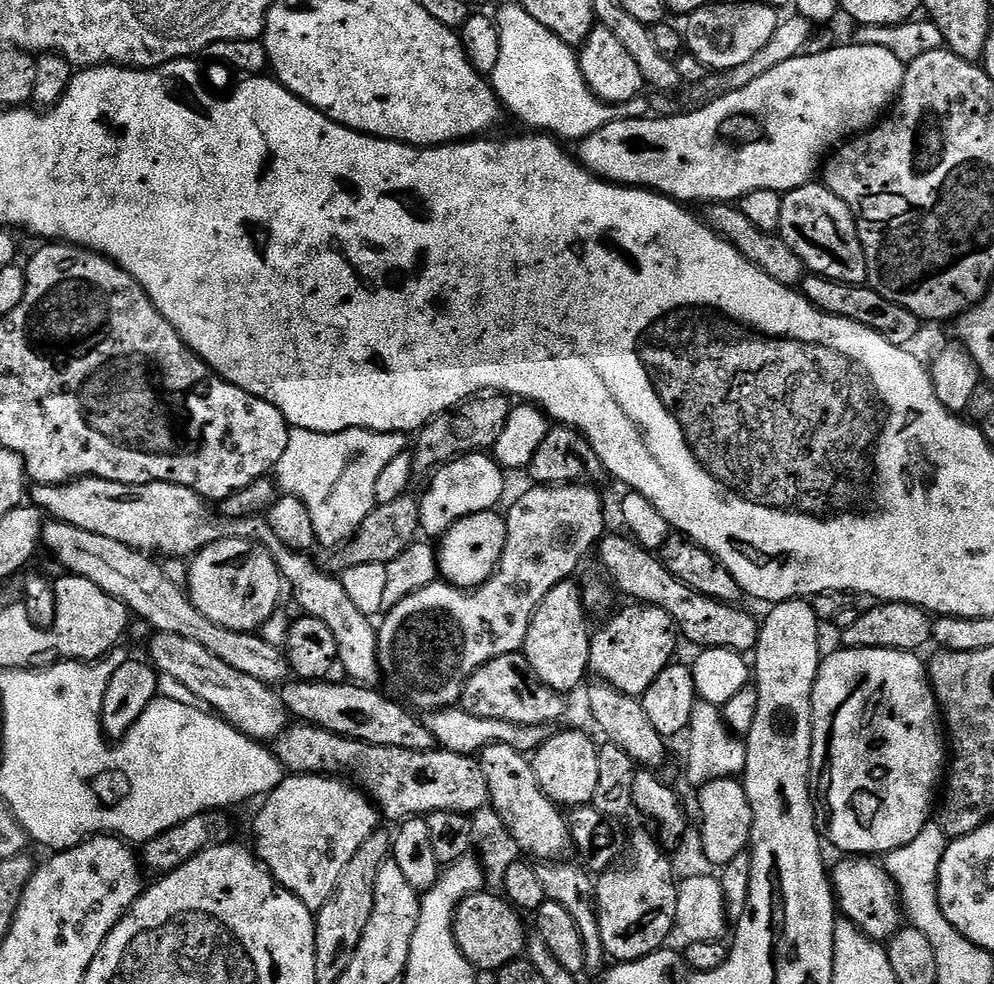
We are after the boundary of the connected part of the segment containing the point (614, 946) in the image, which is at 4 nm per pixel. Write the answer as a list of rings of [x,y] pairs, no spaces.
[[[636,832],[626,844],[628,865],[613,867],[596,880],[596,913],[602,946],[613,961],[641,960],[661,951],[676,928],[678,910],[677,877],[672,877],[669,853],[660,847],[653,833]]]

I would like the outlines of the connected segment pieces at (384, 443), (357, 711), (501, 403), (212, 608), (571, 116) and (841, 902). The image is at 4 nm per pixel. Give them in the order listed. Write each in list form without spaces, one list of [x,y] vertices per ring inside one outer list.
[[[292,428],[289,433],[279,449],[275,483],[283,495],[298,498],[306,510],[310,510],[317,545],[321,549],[339,549],[348,543],[356,533],[356,527],[375,510],[378,501],[374,486],[380,484],[382,470],[386,470],[394,458],[409,451],[409,437],[403,432],[371,432],[361,428],[345,432]]]
[[[292,678],[279,685],[280,700],[289,717],[305,724],[313,724],[315,728],[325,728],[327,732],[346,736],[349,740],[360,740],[363,744],[394,746],[415,752],[431,752],[437,747],[434,734],[430,734],[423,719],[415,711],[395,704],[390,697],[376,692],[380,690],[375,687],[355,682],[328,683],[332,682],[327,679]]]
[[[477,394],[450,411],[438,414],[415,437],[414,451],[411,453],[413,473],[417,477],[427,477],[435,473],[437,468],[460,456],[469,456],[471,452],[487,453],[494,446],[494,442],[498,442],[498,434],[502,434],[506,418],[513,407],[513,401],[503,394]]]
[[[225,538],[222,540],[215,540],[213,544],[208,544],[203,550],[191,557],[190,564],[192,569],[188,572],[188,584],[186,583],[186,591],[191,599],[193,606],[195,606],[200,613],[206,618],[210,618],[210,622],[216,622],[218,626],[226,626],[226,630],[238,630],[239,632],[256,632],[260,627],[271,618],[276,612],[276,607],[280,604],[280,584],[282,588],[282,577],[280,574],[280,567],[274,562],[274,558],[267,552],[261,544],[254,540],[238,540],[235,538]]]
[[[520,3],[506,5],[500,13],[495,13],[494,19],[500,32],[501,50],[490,83],[501,105],[522,123],[529,124],[532,127],[529,129],[551,134],[564,142],[579,142],[612,120],[638,120],[649,115],[644,98],[613,107],[596,97],[582,74],[573,45],[550,34],[542,22],[534,22]]]
[[[848,858],[837,872],[834,872],[834,891],[843,919],[861,928],[869,938],[887,942],[902,927],[902,905],[896,891],[896,884],[888,872],[872,858]]]

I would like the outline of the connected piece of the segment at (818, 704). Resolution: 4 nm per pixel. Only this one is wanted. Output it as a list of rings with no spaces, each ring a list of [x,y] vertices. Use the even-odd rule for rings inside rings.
[[[841,647],[840,652],[832,652],[823,657],[820,661],[820,669],[816,675],[816,681],[814,682],[814,690],[812,691],[812,775],[814,777],[814,784],[817,789],[820,788],[824,791],[824,797],[819,797],[818,800],[818,812],[821,817],[828,816],[828,821],[823,821],[822,828],[826,833],[826,840],[833,844],[836,848],[841,848],[842,851],[848,852],[844,854],[876,854],[872,852],[880,852],[879,854],[887,854],[898,850],[902,846],[906,846],[910,842],[914,842],[914,838],[918,838],[918,834],[922,834],[922,830],[930,823],[930,817],[928,816],[932,812],[932,803],[937,803],[938,789],[942,784],[942,777],[946,772],[946,732],[942,727],[942,713],[936,703],[936,694],[932,690],[932,684],[928,680],[928,669],[925,661],[917,655],[915,652],[899,652],[898,650],[882,650],[881,648],[845,648]]]

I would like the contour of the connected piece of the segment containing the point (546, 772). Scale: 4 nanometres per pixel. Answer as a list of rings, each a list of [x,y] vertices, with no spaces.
[[[557,731],[531,757],[540,790],[552,799],[553,804],[568,810],[591,805],[594,789],[598,787],[599,753],[597,741],[592,741],[586,733]]]

